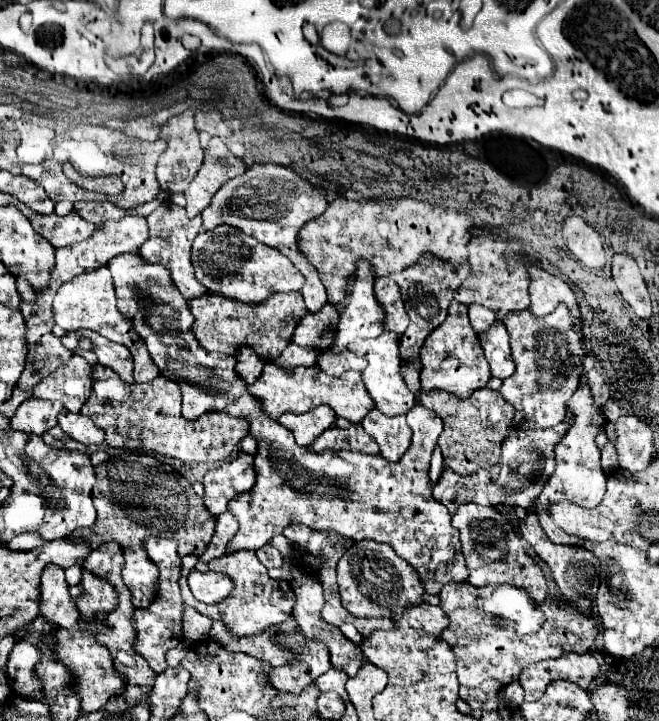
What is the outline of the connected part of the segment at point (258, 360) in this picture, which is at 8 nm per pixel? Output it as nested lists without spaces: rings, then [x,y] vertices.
[[[242,345],[242,349],[238,349],[238,353],[234,353],[234,357],[236,357],[238,377],[242,375],[246,379],[246,385],[252,385],[262,375],[262,367],[264,367],[262,357],[258,357],[258,353],[254,353],[254,349],[250,349],[250,345]]]

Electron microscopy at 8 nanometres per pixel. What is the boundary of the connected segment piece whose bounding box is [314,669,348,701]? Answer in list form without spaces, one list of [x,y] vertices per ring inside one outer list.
[[[330,669],[328,673],[324,673],[324,675],[320,675],[316,681],[314,681],[314,685],[318,687],[318,689],[322,689],[322,691],[336,691],[344,701],[348,701],[348,693],[346,693],[346,689],[344,689],[344,683],[348,681],[348,675],[346,673],[342,673],[340,669]]]

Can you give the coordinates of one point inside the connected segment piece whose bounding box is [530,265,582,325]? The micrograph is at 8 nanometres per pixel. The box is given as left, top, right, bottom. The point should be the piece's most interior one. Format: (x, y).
(547, 291)

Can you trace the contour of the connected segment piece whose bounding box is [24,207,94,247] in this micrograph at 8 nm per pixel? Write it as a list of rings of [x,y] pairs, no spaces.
[[[24,207],[24,211],[28,211],[24,215],[32,221],[32,227],[42,237],[46,237],[52,247],[64,247],[64,245],[80,241],[82,237],[90,237],[90,233],[94,233],[94,225],[84,221],[74,211],[64,215],[64,217],[40,215],[40,213],[34,213],[34,211],[30,211],[26,207]]]

